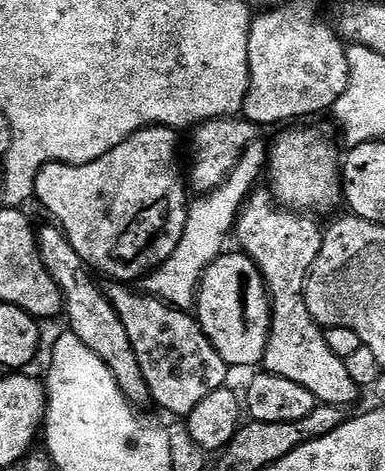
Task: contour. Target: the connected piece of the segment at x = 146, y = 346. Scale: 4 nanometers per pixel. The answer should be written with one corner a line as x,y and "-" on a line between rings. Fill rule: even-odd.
112,283
107,286
106,292
108,294
108,302
114,307
114,311
118,311
118,319
122,319
122,327
126,327
126,335
130,335
130,343
134,347
134,355
138,355
138,367
142,367
142,375
146,379
146,387
148,388
148,395
151,404
157,405
160,409
165,409
168,413
173,413
173,418
184,419
187,418
190,411
194,411
194,407
198,407
198,403
202,403
202,399
206,399
206,395
210,395
214,391
225,388
229,384
228,373
230,373
230,366
222,359
222,355
218,355
218,351
210,343
210,339
202,331
199,321
191,312
176,309
172,305
167,305
166,302
158,300
156,297
149,297
135,293
133,286
128,283

